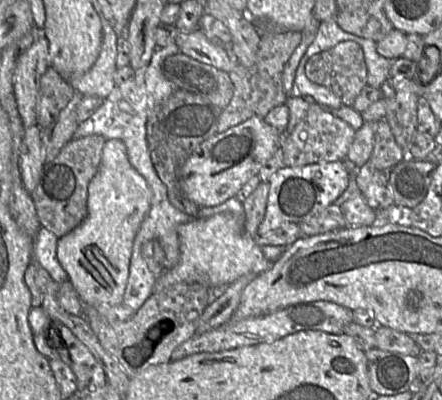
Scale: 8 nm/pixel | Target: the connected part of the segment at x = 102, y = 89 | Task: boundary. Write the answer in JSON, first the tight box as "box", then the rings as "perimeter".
{"box":[68,18,118,100],"perimeter":[[[102,18],[102,43],[95,63],[83,75],[68,80],[76,92],[98,96],[104,100],[115,88],[117,40],[118,36],[111,25]]]}

